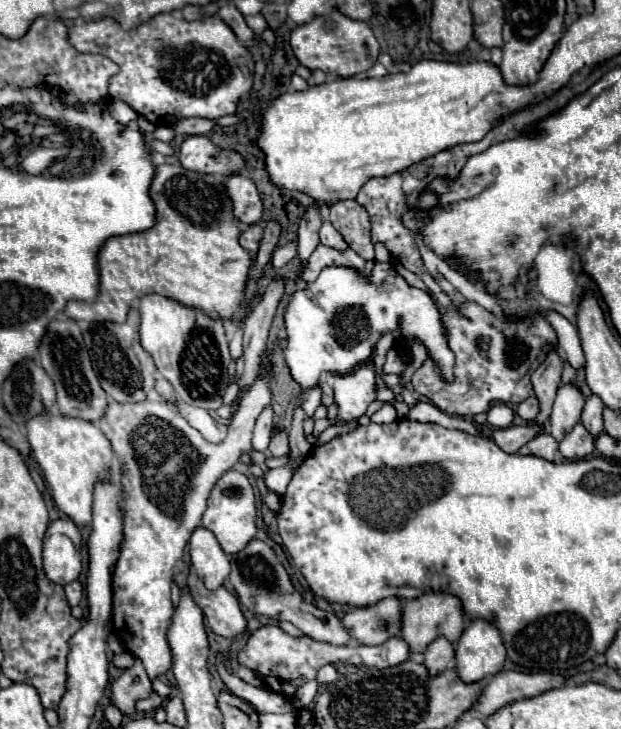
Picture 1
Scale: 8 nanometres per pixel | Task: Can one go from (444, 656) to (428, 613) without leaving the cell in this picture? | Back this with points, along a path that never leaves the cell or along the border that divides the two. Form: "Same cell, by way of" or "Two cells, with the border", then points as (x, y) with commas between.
Two cells, with the border (422, 655), (426, 651), (426, 648), (438, 636), (445, 636), (446, 638), (448, 638), (448, 640), (450, 640), (450, 642), (455, 643)

